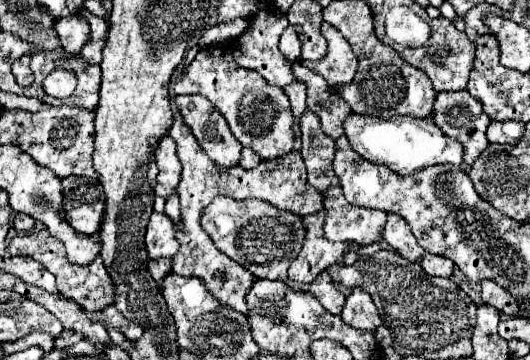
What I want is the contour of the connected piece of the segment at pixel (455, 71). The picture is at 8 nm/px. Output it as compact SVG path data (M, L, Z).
M439 16L439 18L425 18L427 24L431 26L431 36L429 40L419 46L419 48L409 48L405 50L403 58L411 64L411 66L417 66L419 70L423 70L429 80L433 82L433 88L437 92L443 92L443 90L463 90L467 86L467 80L469 80L469 72L473 68L473 58L475 58L475 44L467 38L465 32L459 32L453 22L449 22L447 18Z

